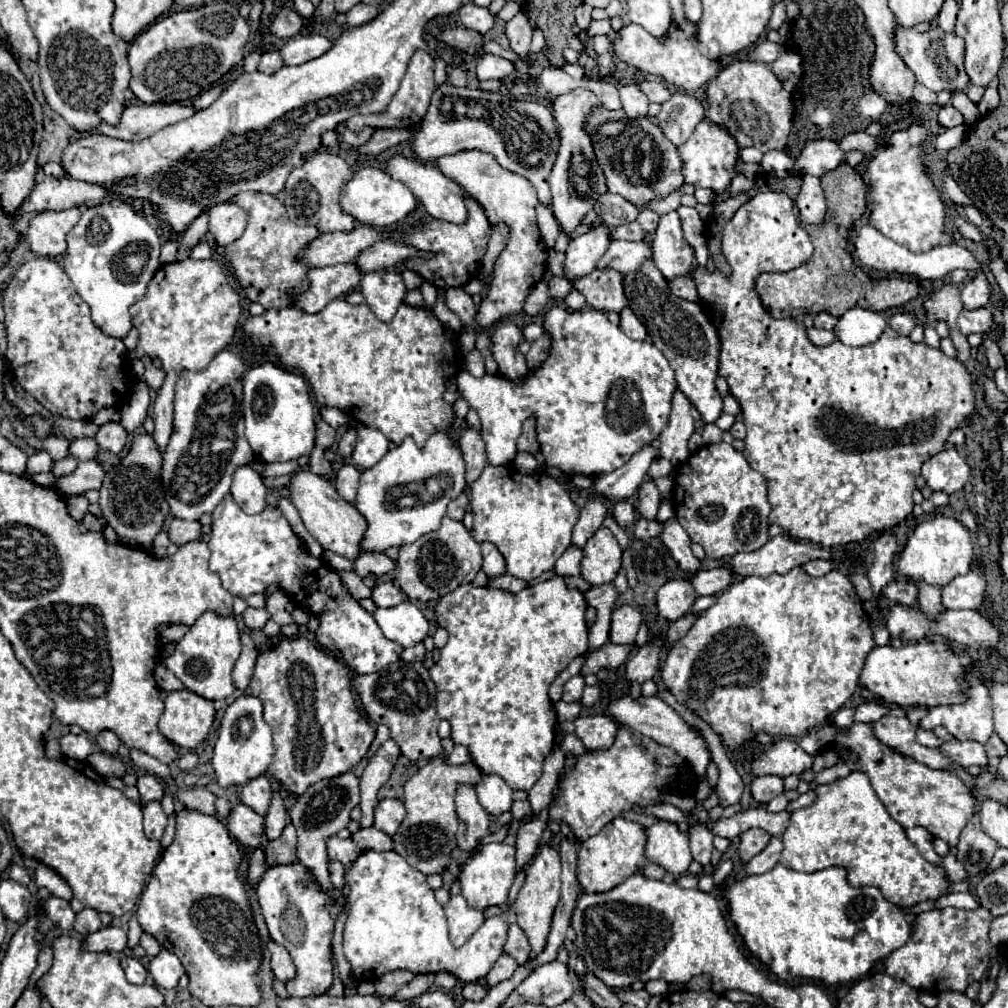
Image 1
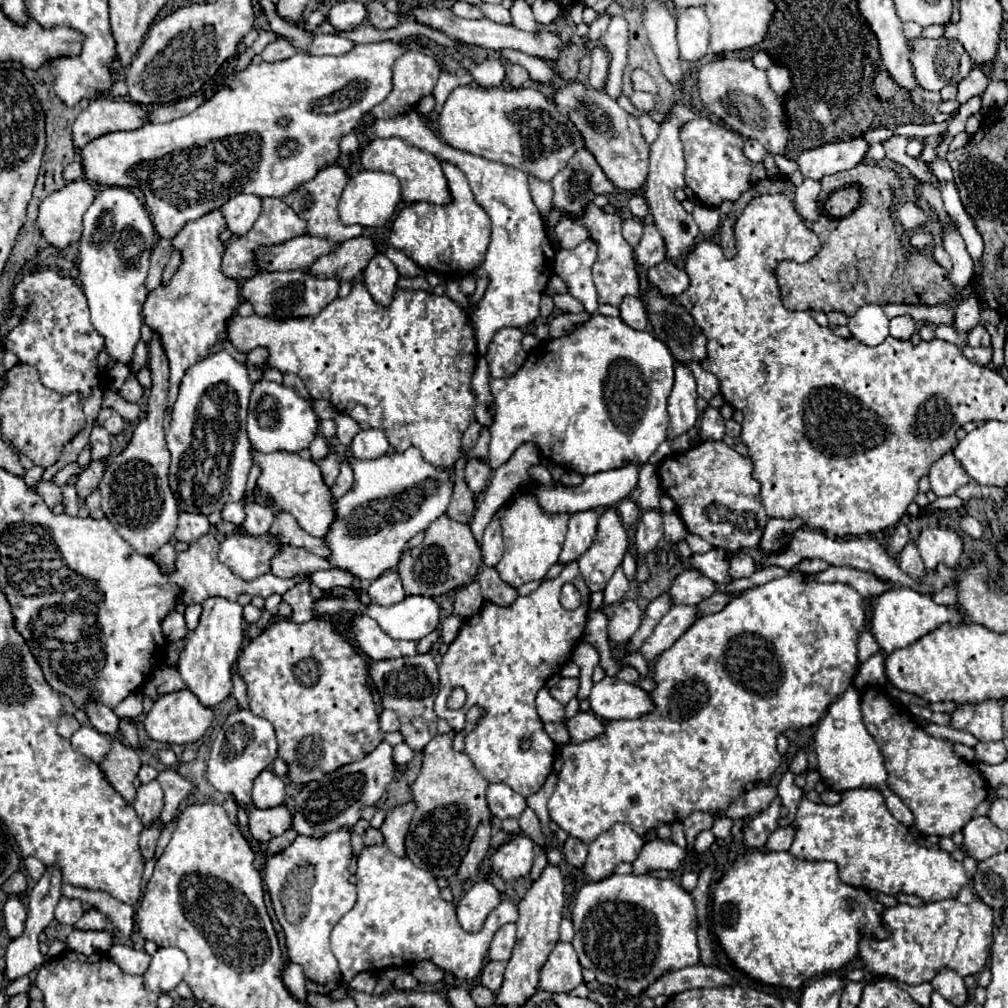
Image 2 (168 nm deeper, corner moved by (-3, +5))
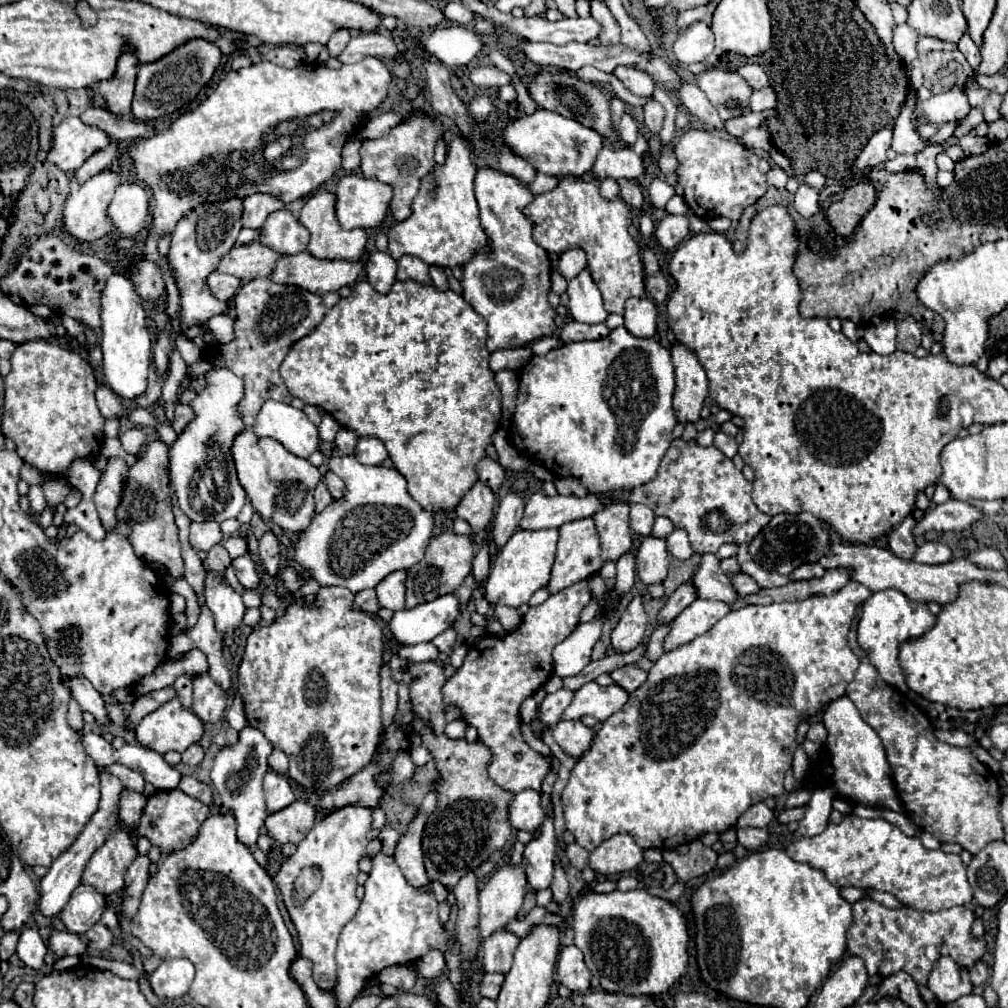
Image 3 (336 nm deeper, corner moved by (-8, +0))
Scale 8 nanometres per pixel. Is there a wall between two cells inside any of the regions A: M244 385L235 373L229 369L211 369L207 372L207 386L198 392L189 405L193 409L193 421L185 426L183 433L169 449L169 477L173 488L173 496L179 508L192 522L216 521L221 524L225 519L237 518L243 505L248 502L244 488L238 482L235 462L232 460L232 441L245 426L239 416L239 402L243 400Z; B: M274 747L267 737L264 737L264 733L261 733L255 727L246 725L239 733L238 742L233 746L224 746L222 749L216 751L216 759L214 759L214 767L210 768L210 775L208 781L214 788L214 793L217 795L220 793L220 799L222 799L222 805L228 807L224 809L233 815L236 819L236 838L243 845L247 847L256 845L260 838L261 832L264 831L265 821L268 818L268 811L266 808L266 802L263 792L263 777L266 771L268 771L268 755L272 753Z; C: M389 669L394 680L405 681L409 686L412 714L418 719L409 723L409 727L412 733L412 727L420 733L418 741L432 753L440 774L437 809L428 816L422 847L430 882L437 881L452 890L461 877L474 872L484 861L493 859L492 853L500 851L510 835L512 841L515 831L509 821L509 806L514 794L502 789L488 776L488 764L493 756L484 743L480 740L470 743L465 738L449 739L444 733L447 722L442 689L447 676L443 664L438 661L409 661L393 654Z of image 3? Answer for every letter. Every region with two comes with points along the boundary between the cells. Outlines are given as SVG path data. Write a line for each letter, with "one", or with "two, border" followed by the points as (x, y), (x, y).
A: one
B: one
C: two, border (417, 720), (430, 725), (434, 732), (443, 733)

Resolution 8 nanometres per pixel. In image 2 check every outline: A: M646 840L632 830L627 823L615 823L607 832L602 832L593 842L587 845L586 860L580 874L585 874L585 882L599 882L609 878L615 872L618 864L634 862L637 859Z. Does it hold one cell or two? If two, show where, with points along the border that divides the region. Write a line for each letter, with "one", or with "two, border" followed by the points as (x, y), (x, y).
A: one

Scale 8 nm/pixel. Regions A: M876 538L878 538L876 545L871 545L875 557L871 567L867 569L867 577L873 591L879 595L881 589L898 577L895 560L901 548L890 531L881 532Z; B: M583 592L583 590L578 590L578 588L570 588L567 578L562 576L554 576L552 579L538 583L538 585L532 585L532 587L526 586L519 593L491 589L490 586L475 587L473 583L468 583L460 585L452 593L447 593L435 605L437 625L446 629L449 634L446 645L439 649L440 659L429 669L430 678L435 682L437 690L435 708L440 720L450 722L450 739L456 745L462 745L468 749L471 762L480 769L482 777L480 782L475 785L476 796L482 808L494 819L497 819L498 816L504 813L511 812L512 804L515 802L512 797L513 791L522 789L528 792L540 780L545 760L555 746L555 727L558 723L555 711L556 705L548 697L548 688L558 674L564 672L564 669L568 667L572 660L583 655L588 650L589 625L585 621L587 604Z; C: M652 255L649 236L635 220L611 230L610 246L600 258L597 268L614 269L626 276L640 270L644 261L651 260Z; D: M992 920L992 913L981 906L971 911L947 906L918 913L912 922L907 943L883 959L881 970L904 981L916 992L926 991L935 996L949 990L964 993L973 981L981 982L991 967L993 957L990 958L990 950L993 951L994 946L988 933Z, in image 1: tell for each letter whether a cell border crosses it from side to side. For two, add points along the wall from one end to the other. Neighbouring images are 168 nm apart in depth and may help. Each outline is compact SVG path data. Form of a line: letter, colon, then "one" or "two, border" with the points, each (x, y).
A: one
B: two, border (482, 774), (496, 774), (513, 790)
C: two, border (648, 239), (634, 241), (623, 239), (611, 240)
D: one

